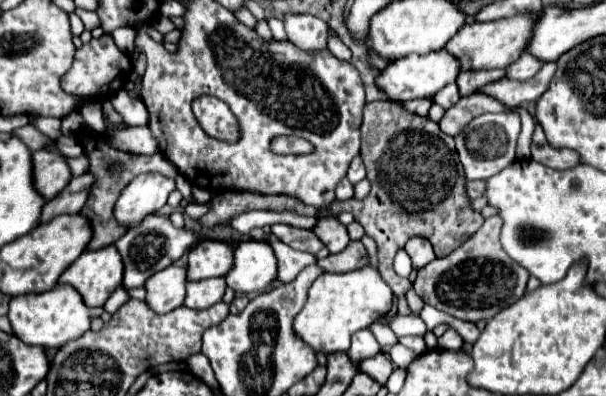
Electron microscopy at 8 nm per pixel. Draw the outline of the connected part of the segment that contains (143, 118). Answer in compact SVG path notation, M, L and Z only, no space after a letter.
M124 89L118 91L110 99L110 103L112 103L114 111L120 113L124 123L128 123L130 127L144 127L144 125L148 125L148 111L146 111L144 103L140 99L132 99Z

